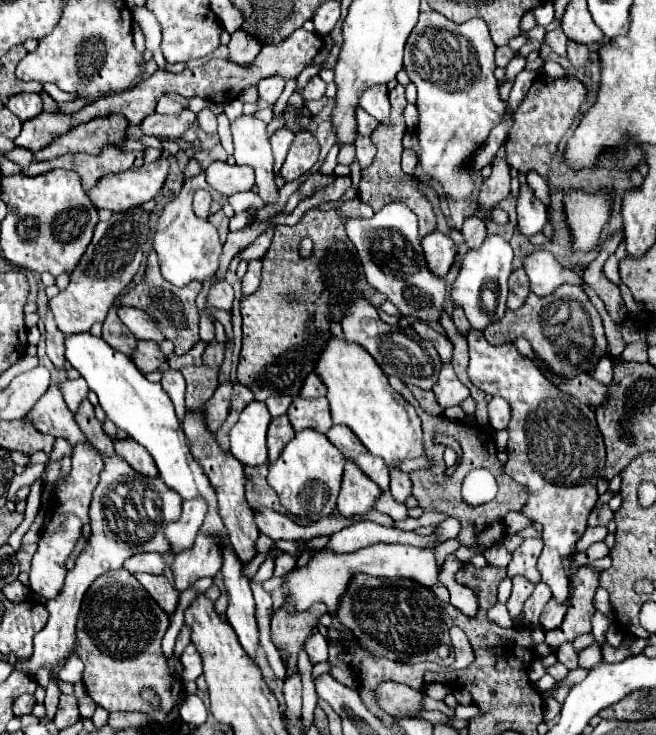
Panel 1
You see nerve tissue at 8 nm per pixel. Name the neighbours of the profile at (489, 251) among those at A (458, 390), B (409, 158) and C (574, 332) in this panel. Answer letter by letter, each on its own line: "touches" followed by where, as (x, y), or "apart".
A: apart
B: apart
C: touches (496, 320)

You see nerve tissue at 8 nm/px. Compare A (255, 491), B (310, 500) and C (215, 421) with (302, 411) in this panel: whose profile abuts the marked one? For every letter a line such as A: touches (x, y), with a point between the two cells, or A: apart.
A: apart
B: touches (311, 428)
C: apart

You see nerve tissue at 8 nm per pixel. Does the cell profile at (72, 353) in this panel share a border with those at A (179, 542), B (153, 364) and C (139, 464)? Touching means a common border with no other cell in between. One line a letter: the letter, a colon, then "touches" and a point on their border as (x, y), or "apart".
A: touches (207, 506)
B: touches (137, 366)
C: touches (148, 452)

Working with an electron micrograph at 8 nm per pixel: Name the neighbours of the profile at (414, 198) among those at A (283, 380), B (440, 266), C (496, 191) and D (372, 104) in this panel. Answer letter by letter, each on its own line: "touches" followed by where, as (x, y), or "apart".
A: touches (366, 204)
B: touches (428, 233)
C: apart
D: touches (390, 105)

